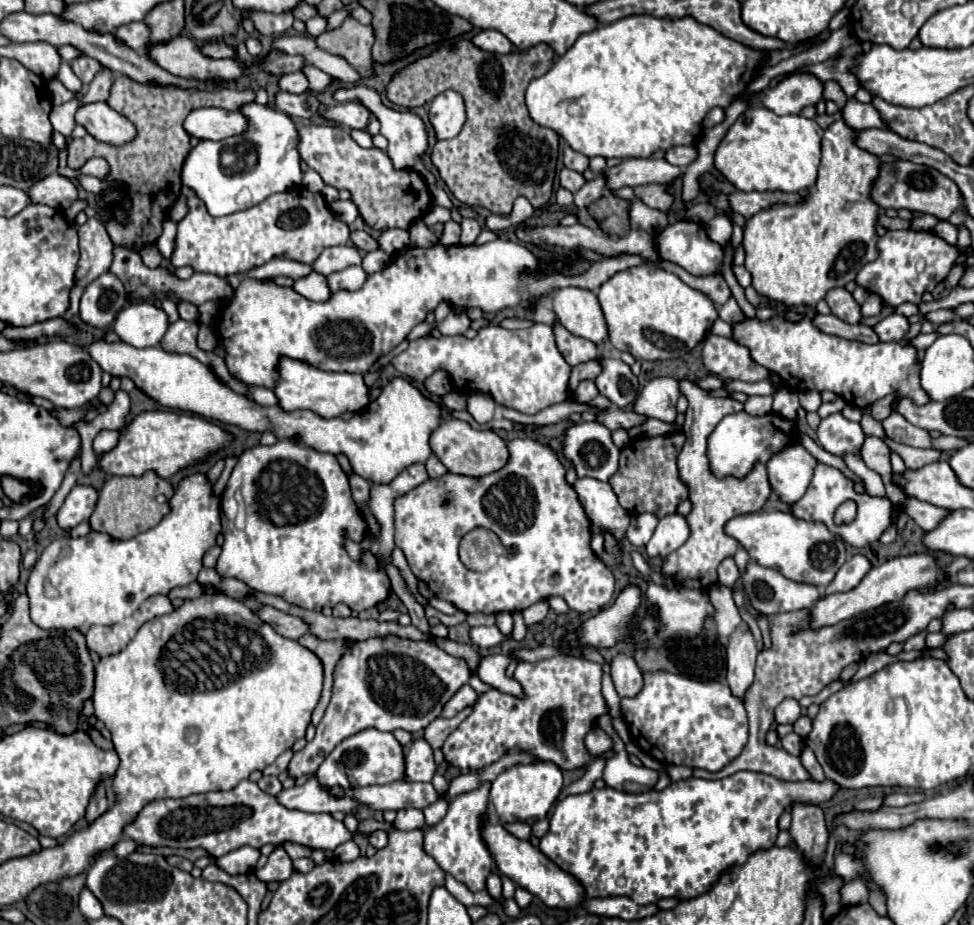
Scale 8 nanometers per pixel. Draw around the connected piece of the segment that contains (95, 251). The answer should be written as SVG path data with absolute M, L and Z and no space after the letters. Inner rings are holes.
M89 218L83 226L79 226L79 250L81 258L77 262L75 286L69 294L69 308L63 314L67 320L77 316L79 298L87 284L107 272L113 260L113 242L109 240L109 234L103 234L103 224L97 218Z

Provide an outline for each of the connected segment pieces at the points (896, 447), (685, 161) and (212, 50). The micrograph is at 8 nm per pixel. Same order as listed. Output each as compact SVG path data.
M886 437L883 441L889 448L901 456L906 468L912 470L917 470L931 462L937 461L941 456L941 452L937 449L914 448L893 442L889 437Z
M677 146L677 148L669 148L665 160L669 160L671 164L677 164L681 168L687 168L695 158L697 158L697 148L695 146Z
M209 42L201 50L205 52L205 56L213 56L213 58L231 58L231 56L235 56L235 48L227 46L225 42Z

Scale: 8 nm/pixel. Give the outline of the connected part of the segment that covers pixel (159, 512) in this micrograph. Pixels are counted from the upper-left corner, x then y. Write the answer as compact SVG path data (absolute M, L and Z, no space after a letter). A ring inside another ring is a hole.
M149 470L143 476L111 476L99 494L97 506L91 516L91 528L97 532L107 532L113 538L125 540L139 532L145 532L161 522L165 514L169 514L169 500L173 496L173 486L163 480L157 472Z

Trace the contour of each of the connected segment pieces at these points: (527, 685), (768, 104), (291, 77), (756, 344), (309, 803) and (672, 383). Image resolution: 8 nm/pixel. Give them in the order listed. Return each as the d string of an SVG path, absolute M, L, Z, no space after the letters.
M573 656L521 662L515 668L513 678L521 684L525 698L503 694L495 688L481 694L473 712L445 740L445 758L461 770L475 772L497 762L507 750L521 748L541 756L541 760L555 762L563 770L575 770L589 764L593 756L587 752L583 738L595 726L595 718L609 712L601 694L601 676L601 664Z
M811 74L789 76L761 96L761 106L775 114L799 114L805 106L817 104L823 98L823 84Z
M303 72L295 74L285 74L279 78L279 90L289 92L289 94L305 94L307 92L307 78Z
M809 316L797 324L789 324L781 318L771 318L767 322L747 318L745 322L735 324L733 330L735 340L749 348L753 360L773 374L779 374L789 390L831 390L849 406L857 408L869 408L875 400L881 400L889 394L897 394L899 400L909 398L917 406L923 406L931 400L929 394L921 388L921 362L917 360L917 350L911 344L863 344L839 336L829 336L817 332Z
M313 778L303 786L293 786L285 788L279 796L277 802L283 804L289 810L301 810L301 812L345 812L353 814L357 810L357 804L353 800L333 800L329 792L321 790L321 784Z
M653 378L637 396L633 410L643 416L651 416L663 422L675 422L679 382L673 378Z

